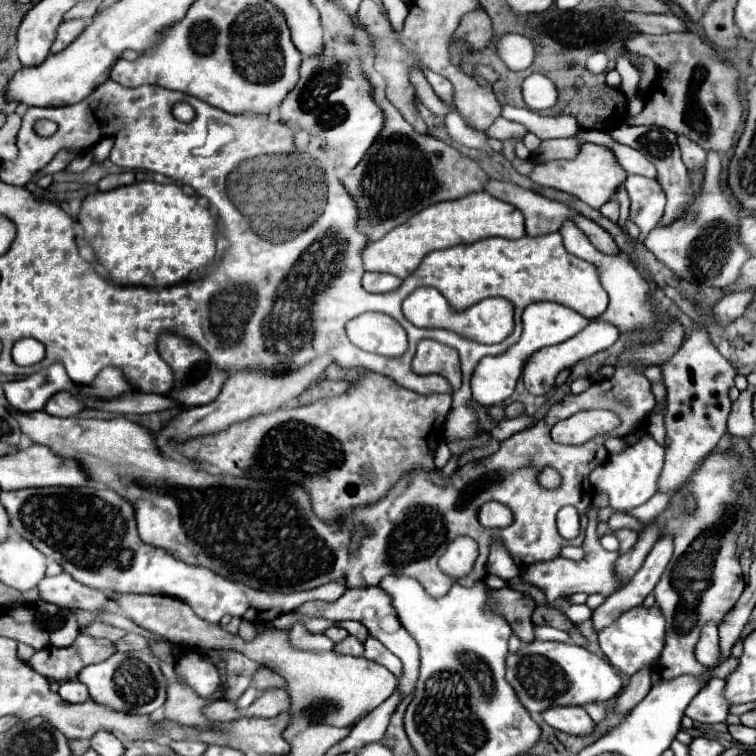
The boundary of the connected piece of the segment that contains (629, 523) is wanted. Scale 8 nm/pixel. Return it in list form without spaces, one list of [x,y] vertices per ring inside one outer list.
[[[622,512],[612,514],[612,518],[608,520],[608,526],[612,531],[629,528],[630,530],[634,530],[634,532],[642,532],[642,528],[644,528],[636,518],[632,518],[628,514],[622,514]]]

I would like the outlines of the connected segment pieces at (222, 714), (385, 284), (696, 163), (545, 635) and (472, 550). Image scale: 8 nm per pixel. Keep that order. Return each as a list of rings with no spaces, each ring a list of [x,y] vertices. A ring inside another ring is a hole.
[[[220,700],[220,702],[214,702],[210,708],[206,708],[206,716],[210,716],[210,720],[214,722],[232,722],[232,720],[238,720],[242,716],[242,712],[236,708],[234,702],[230,700]]]
[[[366,272],[362,278],[362,286],[368,292],[392,292],[402,284],[400,278],[390,276],[390,274],[374,274],[374,272]]]
[[[678,136],[678,146],[682,150],[682,160],[690,172],[698,172],[698,168],[704,168],[706,152],[702,148],[698,148],[698,144],[694,144],[686,136]]]
[[[534,626],[536,638],[538,640],[556,640],[556,642],[564,642],[564,632],[550,628],[550,626]]]
[[[458,536],[446,554],[440,558],[440,570],[446,570],[452,578],[462,578],[474,568],[478,556],[478,544],[468,536]],[[458,570],[458,572],[456,572]]]

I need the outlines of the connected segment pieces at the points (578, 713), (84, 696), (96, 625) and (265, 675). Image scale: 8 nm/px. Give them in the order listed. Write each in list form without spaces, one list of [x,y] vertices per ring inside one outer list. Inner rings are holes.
[[[550,708],[550,712],[544,712],[542,718],[548,726],[572,736],[588,736],[596,728],[584,708]]]
[[[78,680],[62,682],[58,694],[60,694],[66,702],[70,702],[70,704],[80,704],[80,702],[86,702],[86,700],[90,698],[88,688],[86,688],[82,682],[78,682]]]
[[[92,622],[86,628],[82,628],[82,632],[92,636],[92,638],[106,638],[106,640],[112,640],[112,642],[124,636],[124,630],[118,630],[114,626],[104,624],[104,622]]]
[[[260,668],[254,674],[254,686],[258,690],[266,690],[266,688],[286,688],[286,680],[282,676],[278,676],[276,672],[272,672],[270,668]]]

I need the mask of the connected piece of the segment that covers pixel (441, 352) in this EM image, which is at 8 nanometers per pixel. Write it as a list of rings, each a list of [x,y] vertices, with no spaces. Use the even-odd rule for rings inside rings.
[[[422,340],[418,344],[418,352],[412,360],[412,368],[418,374],[442,374],[450,382],[456,382],[454,390],[460,388],[462,372],[460,372],[460,360],[458,352],[454,352],[448,346],[442,346],[434,340]]]

